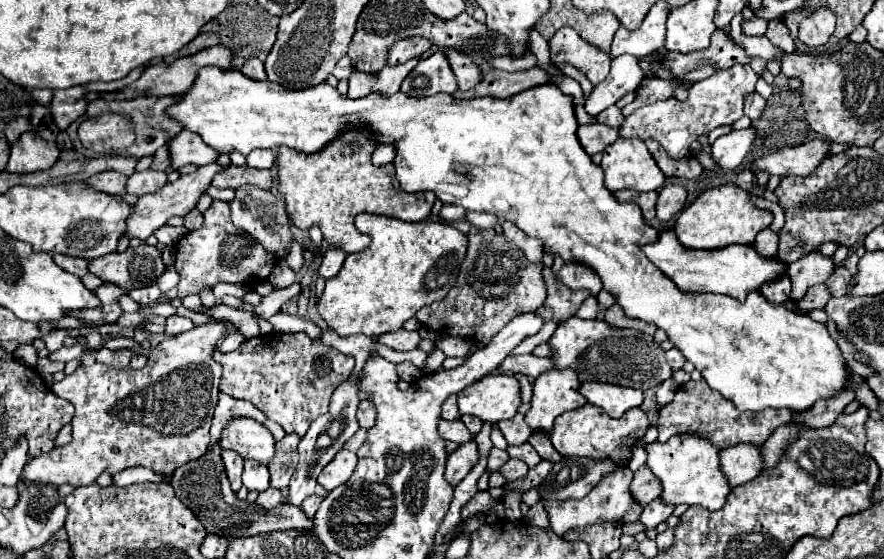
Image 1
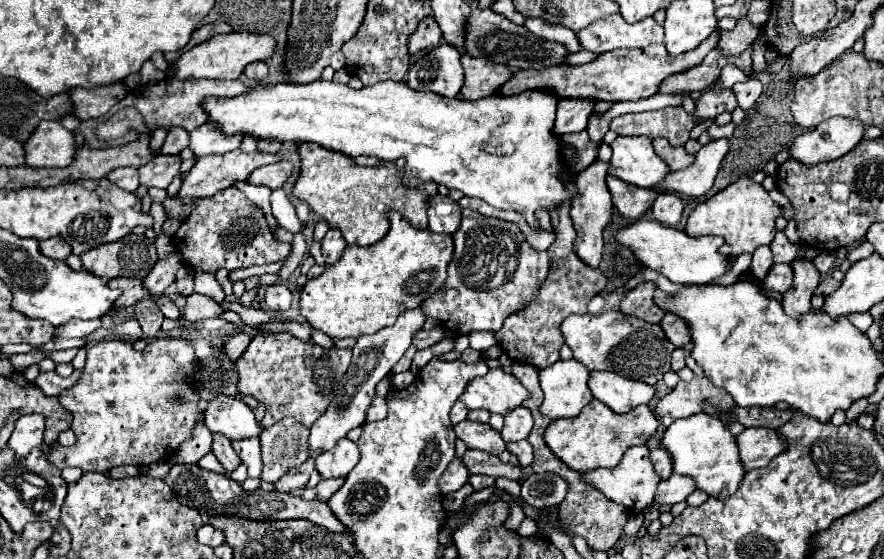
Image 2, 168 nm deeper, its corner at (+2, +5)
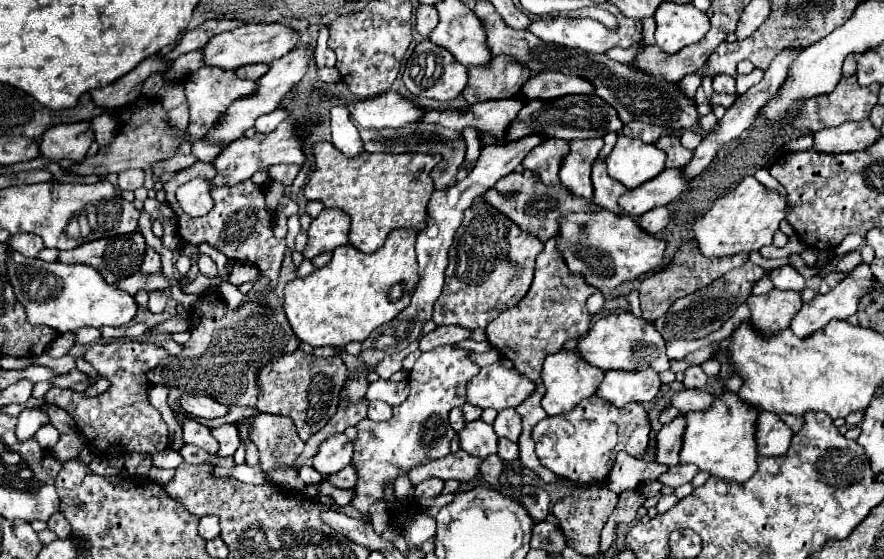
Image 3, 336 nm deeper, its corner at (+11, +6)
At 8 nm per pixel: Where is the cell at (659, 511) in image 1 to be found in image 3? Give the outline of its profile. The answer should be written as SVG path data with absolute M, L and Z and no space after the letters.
M679 463L679 465L675 465L675 467L669 467L669 471L659 477L659 481L661 481L663 485L667 485L667 487L679 487L679 485L683 485L683 483L689 483L695 475L697 475L697 467Z

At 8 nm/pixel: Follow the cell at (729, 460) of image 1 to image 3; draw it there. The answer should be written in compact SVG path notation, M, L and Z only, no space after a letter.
M761 411L757 423L757 449L759 455L781 455L789 449L793 431L771 411Z

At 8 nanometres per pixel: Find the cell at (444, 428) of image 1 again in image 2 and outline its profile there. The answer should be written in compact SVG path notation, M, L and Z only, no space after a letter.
M462 420L454 424L454 432L456 432L456 438L466 442L468 448L478 448L488 454L500 454L506 448L502 436L496 430L492 430L488 424Z

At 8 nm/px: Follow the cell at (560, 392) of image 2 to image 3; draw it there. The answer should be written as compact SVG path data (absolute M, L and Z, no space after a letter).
M575 349L559 351L555 355L549 355L545 359L545 365L543 365L543 383L547 387L547 393L545 393L543 401L541 401L543 409L547 411L547 415L559 415L559 413L571 411L579 401L583 401L583 399L597 393L597 387L601 385L603 375L605 375L603 369L597 369L597 367L585 363L577 355Z

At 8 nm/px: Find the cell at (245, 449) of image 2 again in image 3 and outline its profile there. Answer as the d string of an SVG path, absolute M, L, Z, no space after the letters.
M221 425L211 429L211 435L219 441L219 457L231 457L239 447L239 431L235 425Z

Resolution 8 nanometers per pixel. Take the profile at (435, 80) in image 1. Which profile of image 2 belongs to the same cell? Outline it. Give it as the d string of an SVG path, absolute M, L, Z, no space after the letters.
M440 44L424 54L408 70L406 84L414 90L434 92L448 98L458 96L464 82L464 70L460 66L460 52L454 46Z

